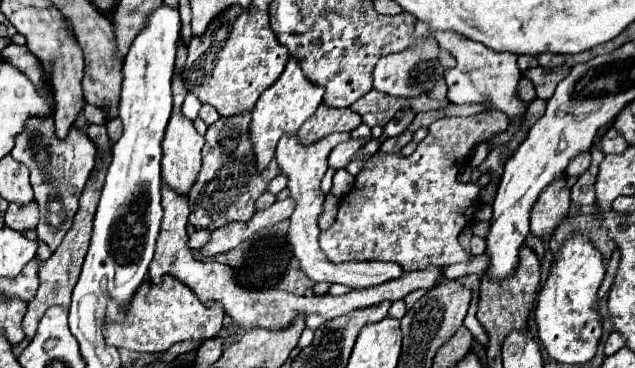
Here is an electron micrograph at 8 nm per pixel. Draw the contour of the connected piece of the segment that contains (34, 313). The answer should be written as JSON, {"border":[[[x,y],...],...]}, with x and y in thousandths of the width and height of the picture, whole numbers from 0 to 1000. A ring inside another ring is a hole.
{"border":[[[173,427],[167,432],[167,443],[161,443],[161,454],[151,454],[151,481],[145,497],[139,497],[132,508],[132,524],[126,535],[126,563],[117,584],[117,601],[113,601],[113,617],[110,628],[101,639],[98,660],[91,666],[91,677],[82,688],[82,698],[76,709],[66,715],[63,726],[63,785],[54,807],[54,818],[44,823],[44,845],[38,856],[38,872],[35,872],[35,894],[41,905],[41,927],[47,927],[57,908],[60,878],[66,867],[66,856],[82,834],[82,829],[94,829],[94,834],[110,834],[110,802],[113,802],[113,785],[123,764],[123,747],[126,747],[126,731],[129,731],[129,715],[132,715],[132,698],[135,698],[135,682],[139,682],[139,666],[142,666],[142,628],[145,628],[145,595],[148,595],[148,573],[151,573],[151,557],[154,557],[154,530],[157,530],[157,514],[161,514],[161,476],[167,470],[167,454],[173,443]]]}

